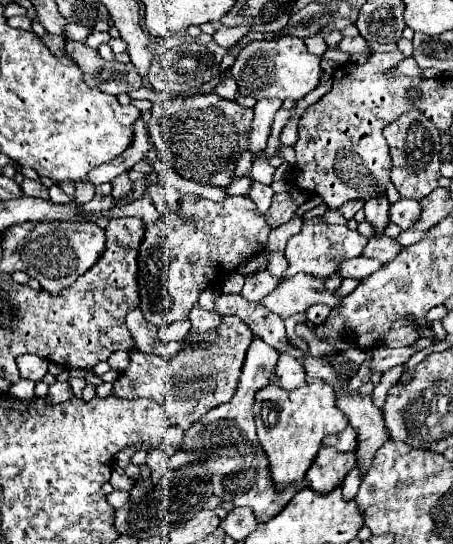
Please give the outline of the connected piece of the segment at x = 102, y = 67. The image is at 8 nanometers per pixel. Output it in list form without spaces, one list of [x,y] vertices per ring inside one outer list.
[[[67,42],[67,54],[79,64],[79,68],[83,70],[85,82],[89,86],[101,88],[107,94],[121,94],[121,92],[131,92],[137,88],[143,88],[143,78],[137,74],[135,66],[129,64],[121,64],[115,60],[107,62],[101,60],[91,48],[87,46],[77,46],[77,42]]]

